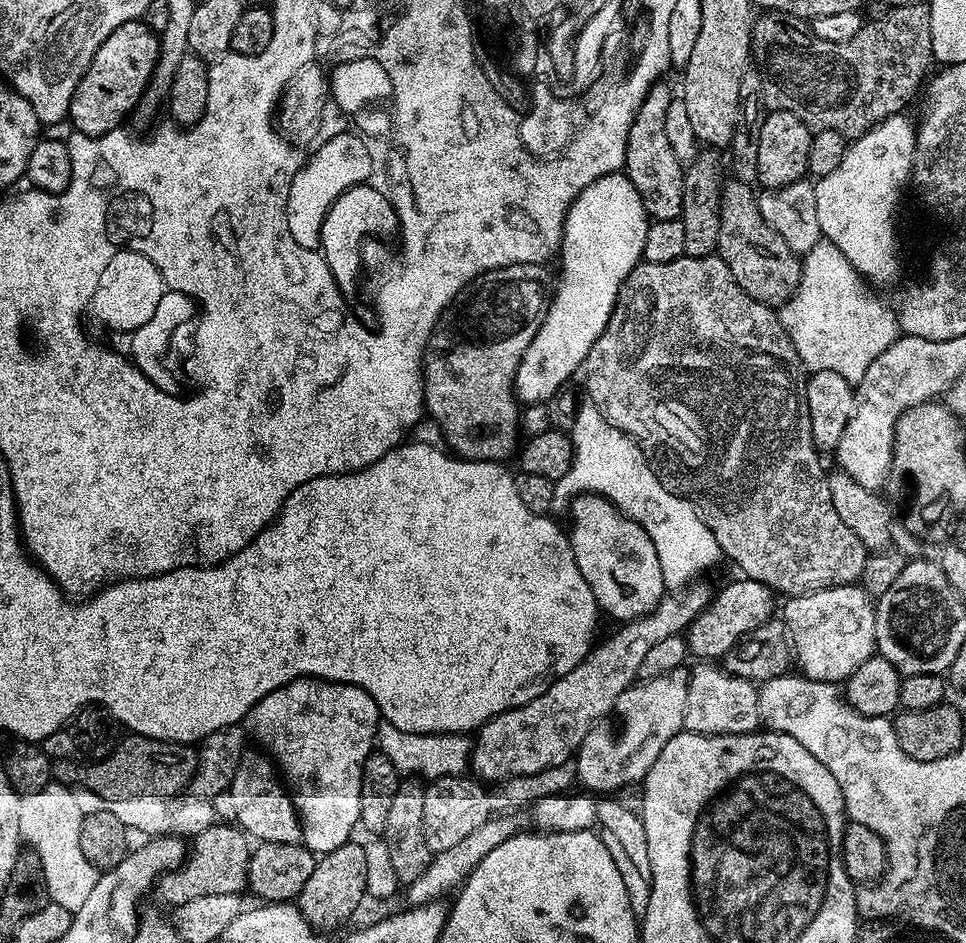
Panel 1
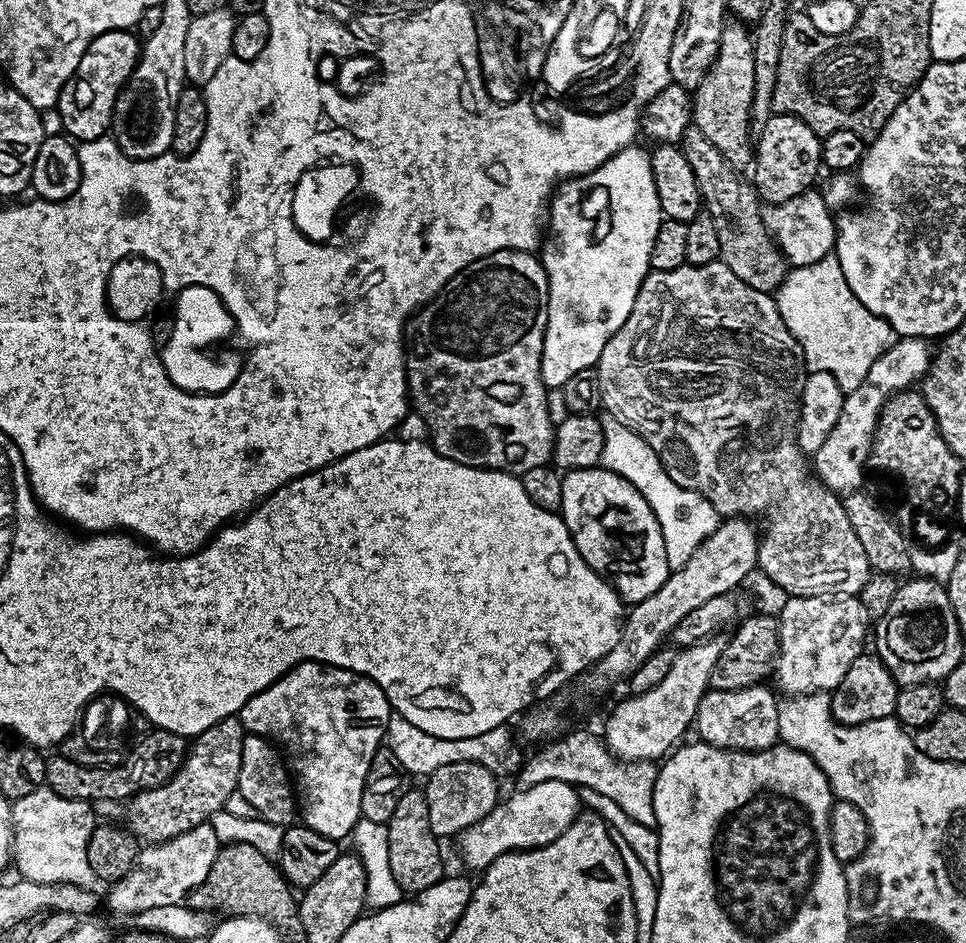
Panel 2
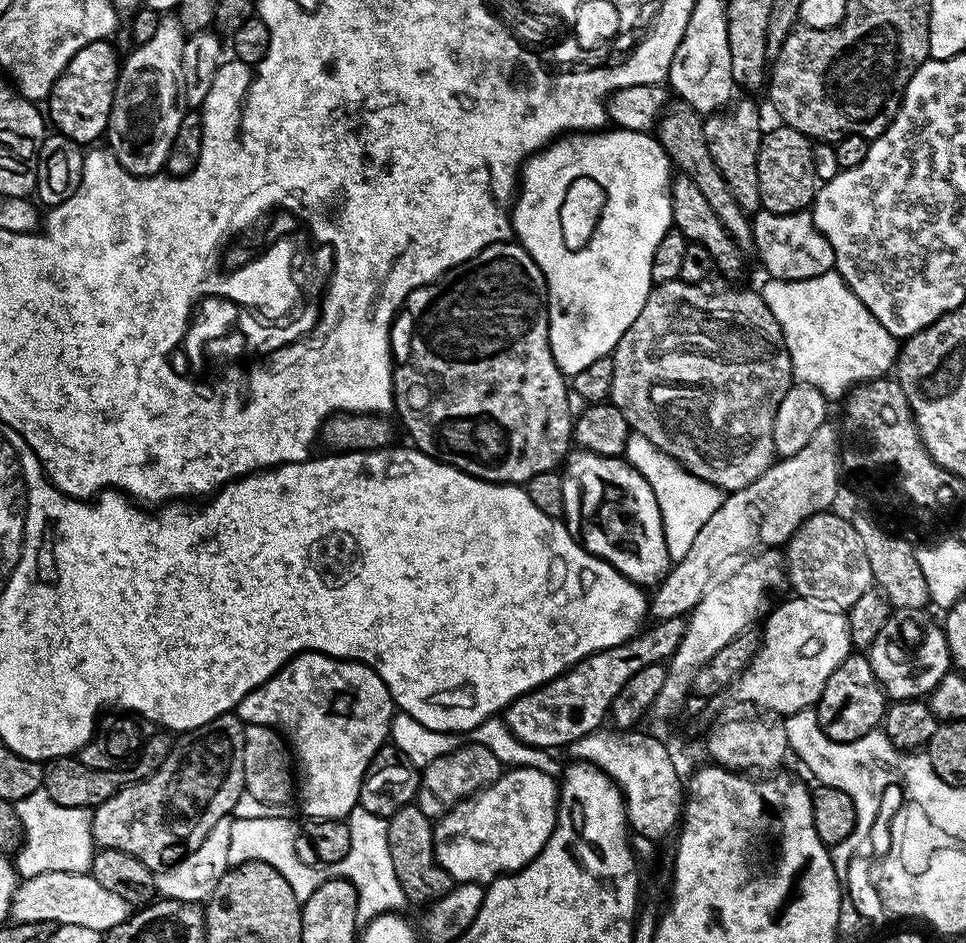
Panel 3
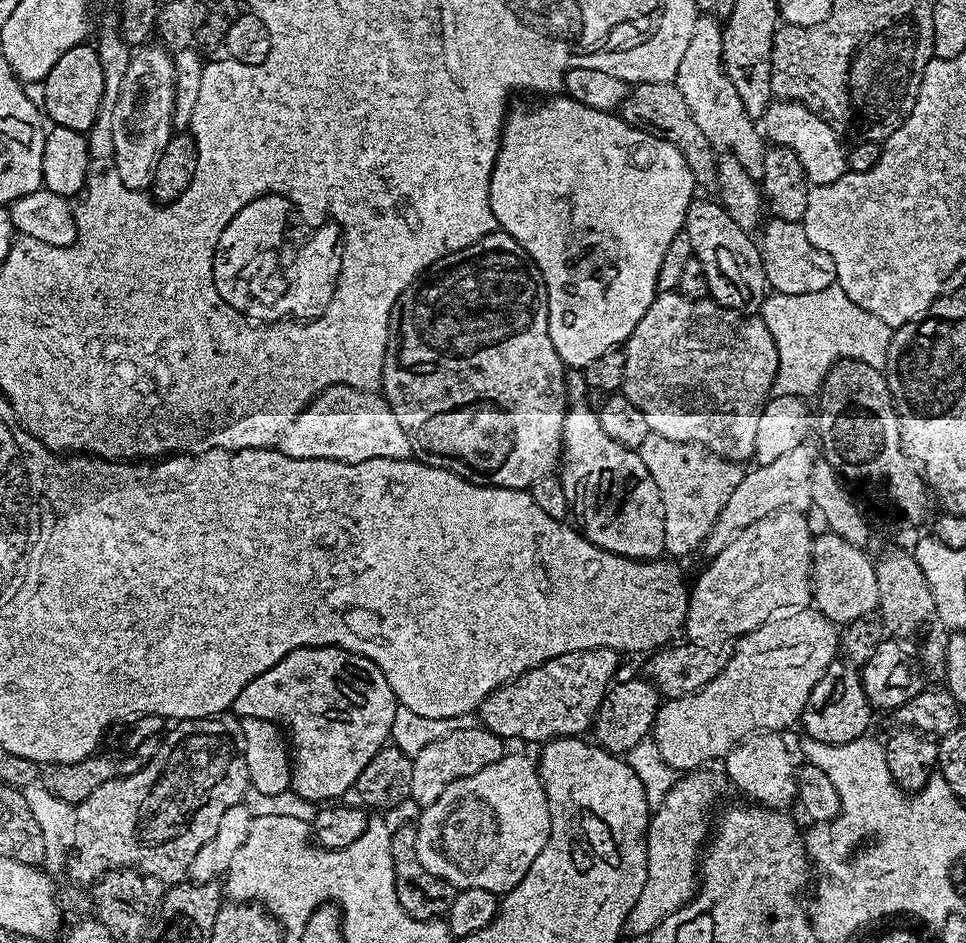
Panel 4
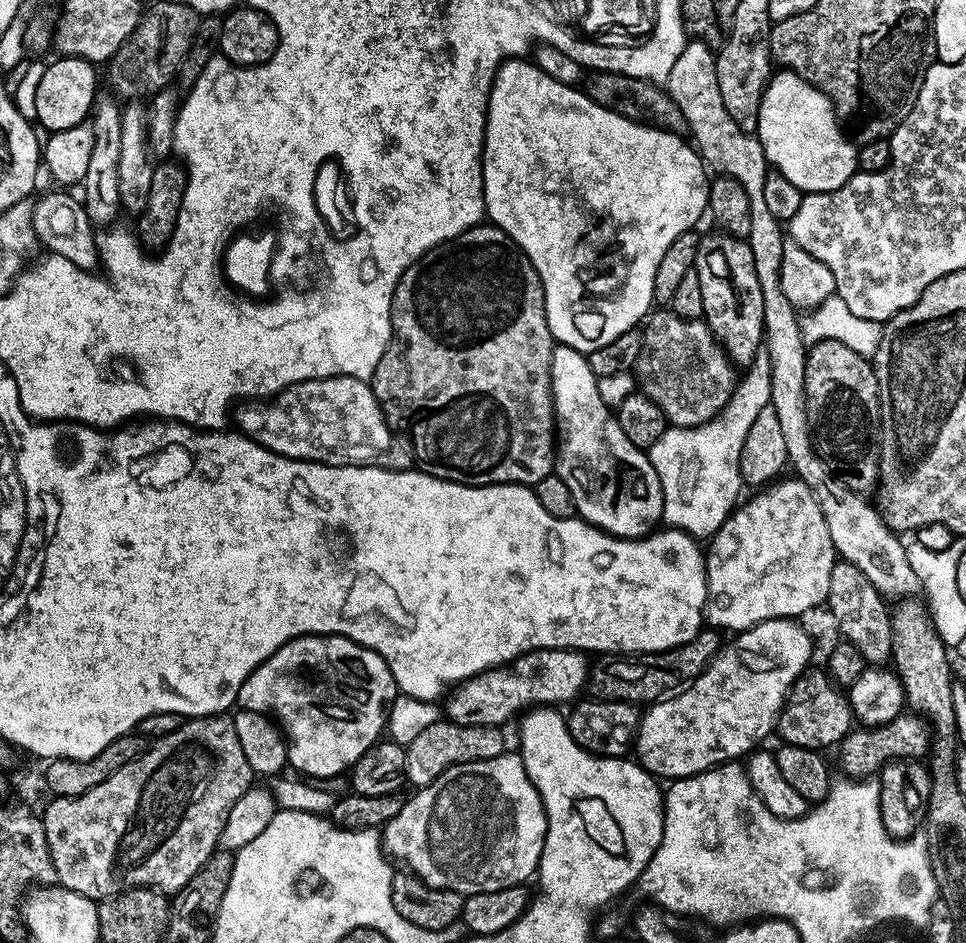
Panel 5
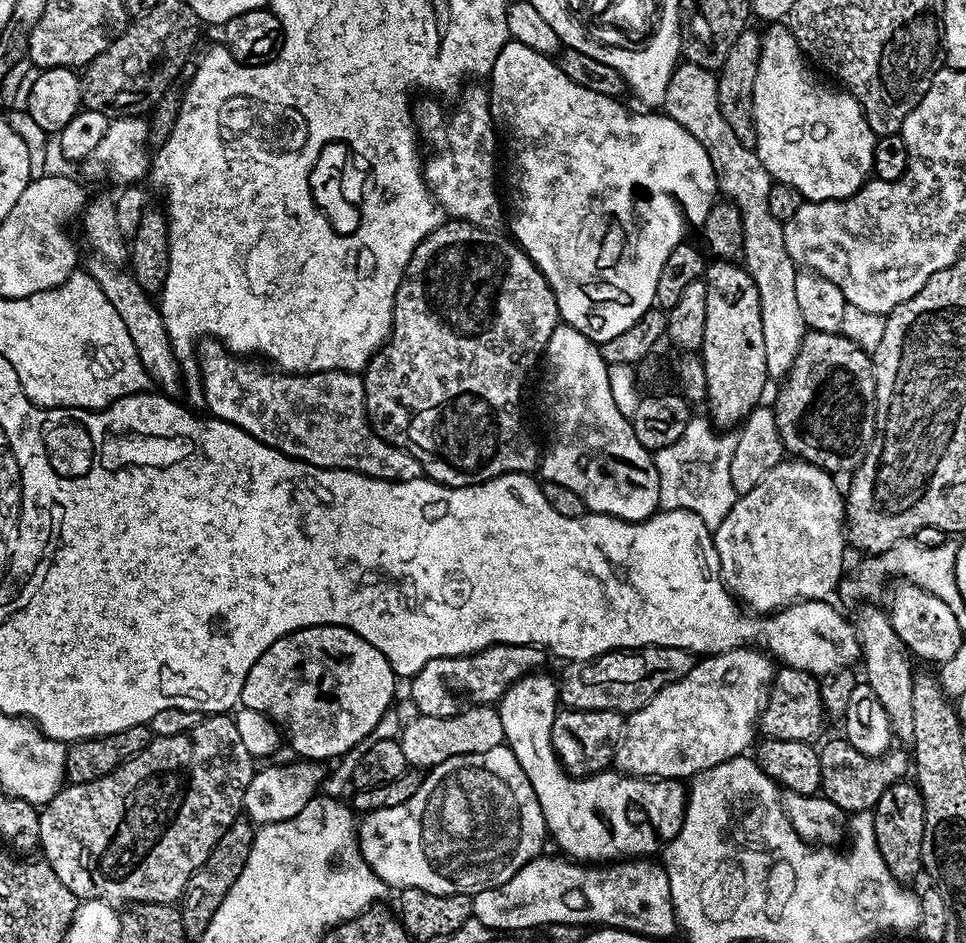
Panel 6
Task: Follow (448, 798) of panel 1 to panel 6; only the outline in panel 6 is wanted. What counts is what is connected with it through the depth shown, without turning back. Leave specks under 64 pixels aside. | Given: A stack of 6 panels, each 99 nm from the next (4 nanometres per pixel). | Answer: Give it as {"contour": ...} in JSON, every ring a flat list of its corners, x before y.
{"contour":[[487,704,465,707,450,718,430,718,417,714,400,729,398,739,402,754,406,754,406,762,416,770,430,770,450,758,482,754,482,750,494,750,504,744,500,713]]}

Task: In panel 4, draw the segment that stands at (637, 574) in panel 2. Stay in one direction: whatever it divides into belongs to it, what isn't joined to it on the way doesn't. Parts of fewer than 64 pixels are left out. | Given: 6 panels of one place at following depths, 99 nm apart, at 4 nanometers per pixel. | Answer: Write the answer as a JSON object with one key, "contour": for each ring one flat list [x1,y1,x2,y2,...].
{"contour":[[572,406,565,412,562,468,563,464,562,479,571,515,574,520,576,516,575,523,590,543,631,560,654,560,664,552,664,503,658,486,654,478,650,478,650,470,646,470,639,451,614,442,614,438,602,430,600,417,593,409,591,412,588,408]]}

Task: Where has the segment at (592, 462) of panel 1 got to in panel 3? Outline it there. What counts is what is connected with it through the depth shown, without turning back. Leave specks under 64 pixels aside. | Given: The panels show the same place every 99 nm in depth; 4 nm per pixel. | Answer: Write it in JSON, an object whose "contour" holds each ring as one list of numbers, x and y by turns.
{"contour":[[629,435,624,456,638,470,638,474,642,474,646,482,650,482,650,490,654,490,654,498,658,502,658,510,664,523,669,561,686,558,686,550,694,546,694,537,698,535,698,530,702,530,702,525,710,518,710,514,718,510,725,493,710,482,690,474,674,458,658,450,658,446,654,446,654,442,650,442,645,436]]}

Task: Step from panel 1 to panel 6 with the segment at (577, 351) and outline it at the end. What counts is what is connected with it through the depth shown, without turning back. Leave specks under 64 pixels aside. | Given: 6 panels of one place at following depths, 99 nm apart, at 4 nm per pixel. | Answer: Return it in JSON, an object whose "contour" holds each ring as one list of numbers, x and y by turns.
{"contour":[[511,38,498,50,498,58,494,58,494,66,490,73,490,107,495,123,501,129,505,128,513,136,512,148,516,157,512,160,512,188,516,193,512,200,516,203,516,217,512,220,512,232,517,244,524,253,536,263,554,290,554,298,558,302,560,319,574,330,581,332,585,338,601,345,610,338,622,334,622,330,634,326,642,314,656,303,656,287,658,274,662,274,662,266,666,258,670,258,670,250,674,246,685,243,684,220,688,224,703,225,706,214,710,214,712,205,718,196,718,185,714,166,710,166,710,158,706,150,702,150,702,142,694,138,674,118,661,114,656,110,640,110,644,112,627,112,615,96,594,94,594,90,586,90,586,86,578,86,578,82,570,82,570,78,560,69,559,63,553,57,522,42]]}

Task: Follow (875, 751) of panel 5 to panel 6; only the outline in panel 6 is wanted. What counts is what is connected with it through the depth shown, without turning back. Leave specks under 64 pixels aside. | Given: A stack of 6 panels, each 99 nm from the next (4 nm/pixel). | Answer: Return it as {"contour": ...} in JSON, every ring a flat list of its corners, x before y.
{"contour":[[846,739,826,741,818,748,822,766,820,792,846,814,871,812,876,807,878,798,882,798,882,794,886,794,886,790,890,790,894,782,903,780,909,775,909,753,905,749,903,752,899,747,893,747,880,756,867,756,854,750,854,746,850,746,850,742]]}

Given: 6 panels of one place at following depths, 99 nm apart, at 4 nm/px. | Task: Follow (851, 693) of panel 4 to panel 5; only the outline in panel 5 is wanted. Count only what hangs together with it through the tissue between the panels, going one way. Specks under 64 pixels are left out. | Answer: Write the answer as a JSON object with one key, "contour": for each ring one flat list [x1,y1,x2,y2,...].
{"contour":[[816,667,805,668,804,673,792,683,792,690,784,701,779,720,776,721,775,731,778,736,780,732,779,739,785,744,817,750,835,749,854,727,852,706,845,689,823,667]]}

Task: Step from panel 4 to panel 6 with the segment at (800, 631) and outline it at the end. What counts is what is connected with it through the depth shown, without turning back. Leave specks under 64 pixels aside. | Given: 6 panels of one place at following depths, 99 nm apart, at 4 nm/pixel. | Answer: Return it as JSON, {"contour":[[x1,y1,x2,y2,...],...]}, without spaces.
{"contour":[[756,646,731,648,716,656,697,659,686,678,663,688,638,711,627,713,624,737,620,739,616,751,615,767,629,776,680,780,697,776,735,756,745,755,753,743,752,735,758,732,766,686,772,683,774,667,771,663,773,661]]}

